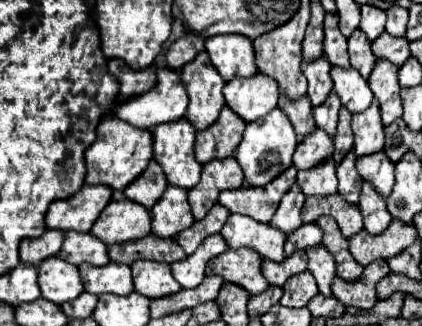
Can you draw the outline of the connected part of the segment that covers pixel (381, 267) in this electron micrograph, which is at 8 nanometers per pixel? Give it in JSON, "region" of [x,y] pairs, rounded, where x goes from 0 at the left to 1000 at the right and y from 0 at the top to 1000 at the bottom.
{"region":[[[893,794],[860,825],[860,844],[846,862],[818,862],[808,850],[789,856],[784,893],[813,936],[836,936],[851,948],[874,948],[893,923],[889,874],[893,862],[922,837],[922,813],[912,794]]]}

